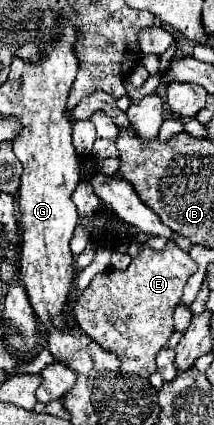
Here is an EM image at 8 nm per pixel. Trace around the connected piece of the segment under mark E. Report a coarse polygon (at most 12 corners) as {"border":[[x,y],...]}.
{"border":[[141,246],[75,300],[87,336],[149,378],[197,264]]}

